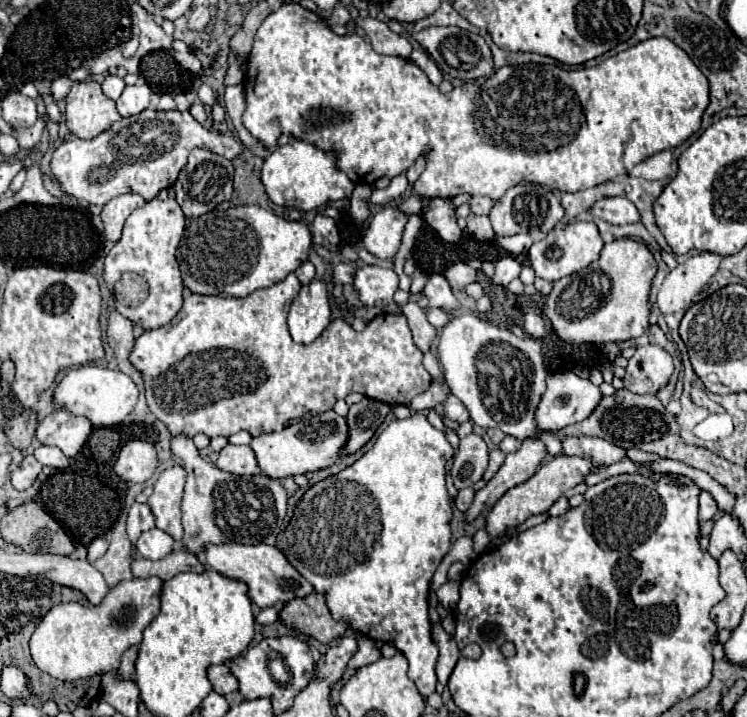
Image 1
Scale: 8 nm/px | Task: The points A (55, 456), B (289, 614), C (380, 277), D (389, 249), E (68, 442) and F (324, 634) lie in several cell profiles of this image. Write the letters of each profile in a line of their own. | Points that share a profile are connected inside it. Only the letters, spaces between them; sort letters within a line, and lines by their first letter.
A
B F
C
D
E

